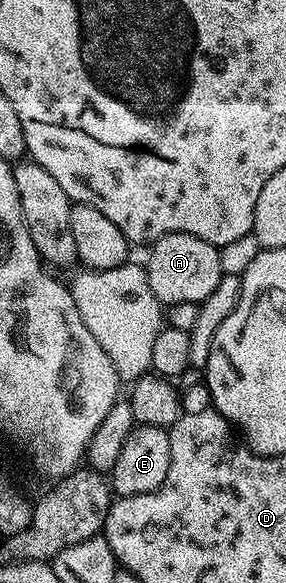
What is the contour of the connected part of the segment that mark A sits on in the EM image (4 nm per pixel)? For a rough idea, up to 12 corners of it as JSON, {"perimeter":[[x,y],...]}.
{"perimeter":[[175,232],[144,263],[166,307],[200,304],[219,287],[219,249]]}

